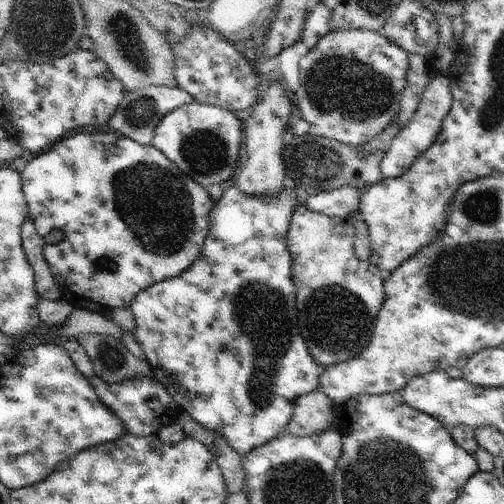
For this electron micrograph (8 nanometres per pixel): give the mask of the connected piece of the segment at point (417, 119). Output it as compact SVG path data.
M440 73L428 84L422 95L422 102L420 102L418 110L412 115L410 122L398 132L392 140L390 148L383 155L383 159L380 161L382 179L396 178L408 172L408 168L420 158L420 154L426 152L426 148L430 148L434 144L451 106L452 92L449 76Z

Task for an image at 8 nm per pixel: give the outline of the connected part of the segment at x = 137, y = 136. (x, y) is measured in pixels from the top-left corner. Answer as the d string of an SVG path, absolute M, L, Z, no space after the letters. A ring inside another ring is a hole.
M150 85L134 92L128 91L124 96L124 100L120 102L116 114L112 116L108 123L108 128L112 133L120 136L126 136L139 142L140 144L151 144L152 136L154 136L154 128L157 124L174 108L186 103L191 103L192 96L188 92L184 92L181 88L168 86Z

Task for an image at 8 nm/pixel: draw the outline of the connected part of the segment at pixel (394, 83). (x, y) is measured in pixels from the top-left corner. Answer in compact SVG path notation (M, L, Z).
M370 30L328 33L300 60L300 88L292 95L296 117L310 124L308 135L363 146L400 112L407 83L409 53Z

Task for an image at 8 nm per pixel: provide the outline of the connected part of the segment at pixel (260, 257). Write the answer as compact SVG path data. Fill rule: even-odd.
M287 181L284 190L278 196L248 196L244 192L240 192L240 188L236 188L236 184L226 189L210 211L208 234L200 256L194 260L194 264L188 266L188 270L180 273L180 276L163 280L143 290L131 304L135 322L133 335L146 356L145 360L148 361L152 369L154 379L166 388L168 394L172 394L170 396L174 402L182 411L186 411L194 422L198 422L202 426L202 430L219 434L240 456L244 457L252 448L260 448L260 445L276 438L277 434L284 430L292 418L294 408L296 408L296 400L319 388L320 376L323 371L322 366L310 356L293 314L296 308L296 284L292 280L292 256L288 250L286 236L288 236L288 228L290 228L294 210L298 208L302 200L299 199L292 185L292 182Z

